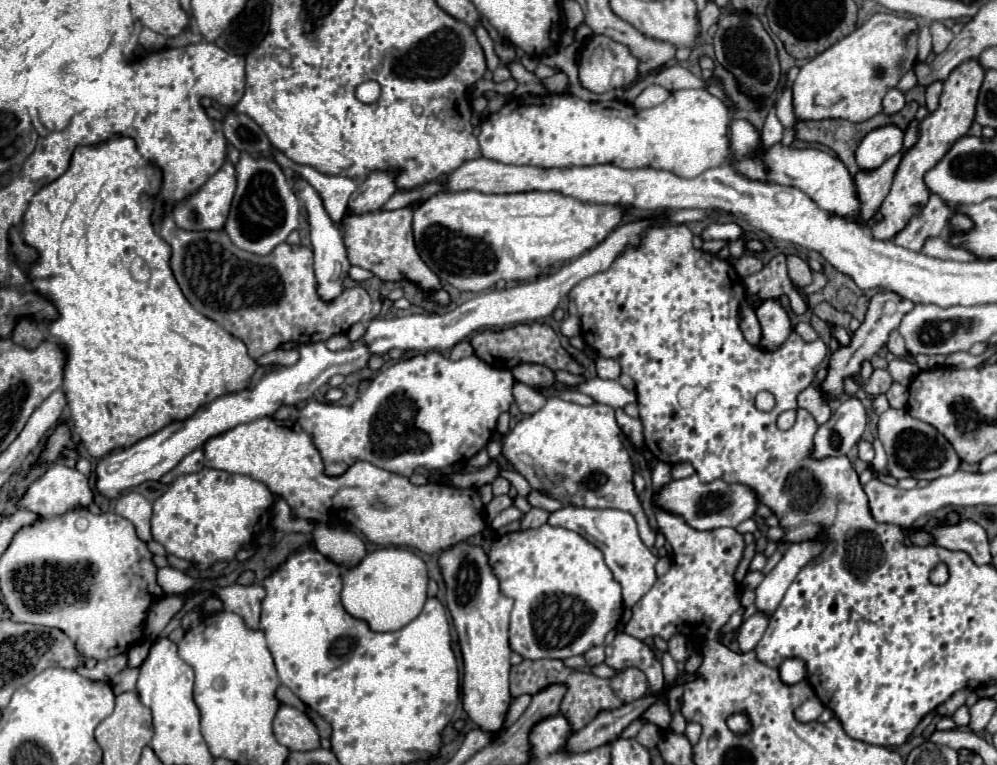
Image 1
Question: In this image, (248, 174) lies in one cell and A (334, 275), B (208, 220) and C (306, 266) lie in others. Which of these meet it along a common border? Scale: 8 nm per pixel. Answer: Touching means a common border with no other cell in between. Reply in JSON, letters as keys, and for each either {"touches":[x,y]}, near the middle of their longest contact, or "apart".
{"A":{"touches":[297,195]},"B":{"touches":[233,195]},"C":{"touches":[246,250]}}

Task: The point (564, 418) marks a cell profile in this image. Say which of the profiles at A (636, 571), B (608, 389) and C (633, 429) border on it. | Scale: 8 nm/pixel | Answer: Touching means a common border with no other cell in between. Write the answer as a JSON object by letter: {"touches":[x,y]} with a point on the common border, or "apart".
{"A":{"touches":[616,509]},"B":{"touches":[606,405]},"C":{"touches":[618,423]}}

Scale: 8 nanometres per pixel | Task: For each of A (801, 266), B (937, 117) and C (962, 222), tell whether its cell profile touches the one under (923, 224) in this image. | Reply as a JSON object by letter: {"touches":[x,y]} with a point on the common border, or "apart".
{"A":"apart","B":{"touches":[912,216]},"C":{"touches":[949,221]}}

